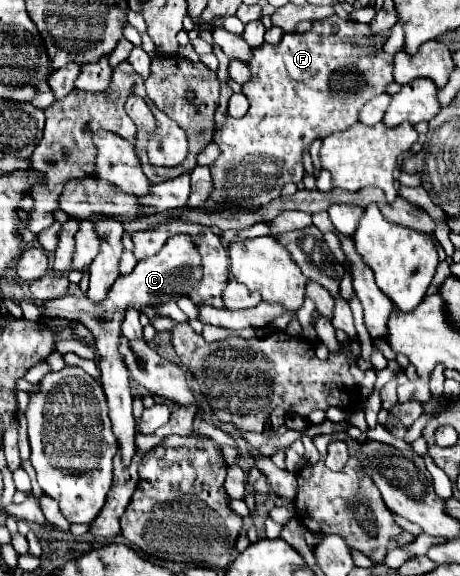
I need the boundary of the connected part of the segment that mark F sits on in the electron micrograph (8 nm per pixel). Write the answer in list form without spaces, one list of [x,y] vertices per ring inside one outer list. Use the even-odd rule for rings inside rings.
[[[330,16],[324,20],[316,20],[306,34],[284,34],[280,44],[268,44],[252,50],[250,60],[250,80],[242,84],[242,94],[250,102],[250,110],[242,118],[228,115],[226,124],[216,128],[212,142],[220,148],[220,158],[210,164],[210,174],[214,180],[214,190],[208,196],[208,208],[216,210],[218,204],[230,204],[230,208],[242,208],[246,212],[254,212],[260,206],[272,202],[280,196],[280,190],[286,182],[298,184],[304,176],[302,166],[302,150],[306,150],[316,138],[330,136],[334,132],[342,132],[358,120],[358,110],[374,98],[382,94],[384,88],[392,82],[392,66],[394,58],[384,50],[370,54],[370,48],[380,38],[368,36],[368,24],[356,24],[350,20],[342,20],[338,16]],[[246,158],[276,158],[276,160],[246,160]]]

